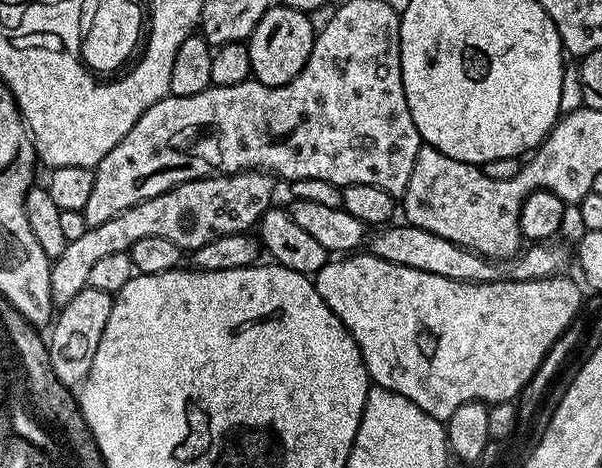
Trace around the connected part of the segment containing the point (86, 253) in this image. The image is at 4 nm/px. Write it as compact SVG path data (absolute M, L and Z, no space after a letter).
M259 169L240 171L237 175L207 175L205 179L186 181L158 197L150 197L146 201L110 217L110 221L102 221L102 225L88 227L82 237L79 237L78 240L68 241L66 249L62 249L59 257L51 260L52 272L48 282L51 302L62 305L66 301L70 301L70 297L74 297L74 293L78 293L88 286L90 269L99 259L107 257L110 253L127 252L134 245L134 241L139 241L141 237L170 237L170 241L174 241L174 245L178 245L182 249L195 249L223 235L233 235L239 231L247 232L249 229L255 228L265 211L273 206L272 182L274 182L273 176Z

